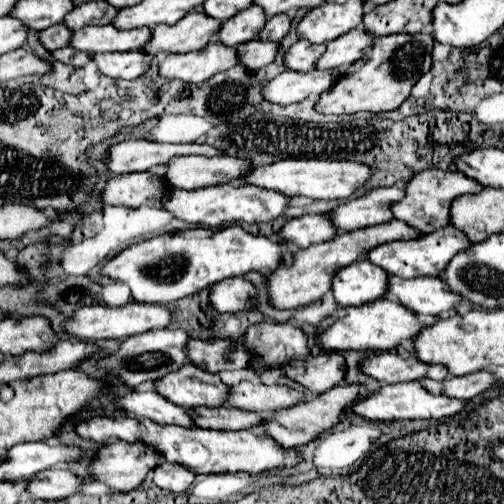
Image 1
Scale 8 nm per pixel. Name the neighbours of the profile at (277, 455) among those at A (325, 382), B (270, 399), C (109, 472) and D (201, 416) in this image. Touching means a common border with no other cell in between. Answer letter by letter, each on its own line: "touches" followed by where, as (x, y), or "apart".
A: apart
B: apart
C: touches (135, 442)
D: touches (212, 429)

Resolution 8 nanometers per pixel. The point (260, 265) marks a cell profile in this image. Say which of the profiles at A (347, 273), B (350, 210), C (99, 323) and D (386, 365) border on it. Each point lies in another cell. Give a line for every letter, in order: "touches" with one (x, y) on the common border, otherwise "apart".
A: apart
B: apart
C: touches (149, 303)
D: apart

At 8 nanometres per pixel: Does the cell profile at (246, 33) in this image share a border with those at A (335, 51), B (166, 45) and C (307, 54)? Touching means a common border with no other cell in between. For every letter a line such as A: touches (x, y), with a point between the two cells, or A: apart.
A: apart
B: touches (218, 29)
C: apart

